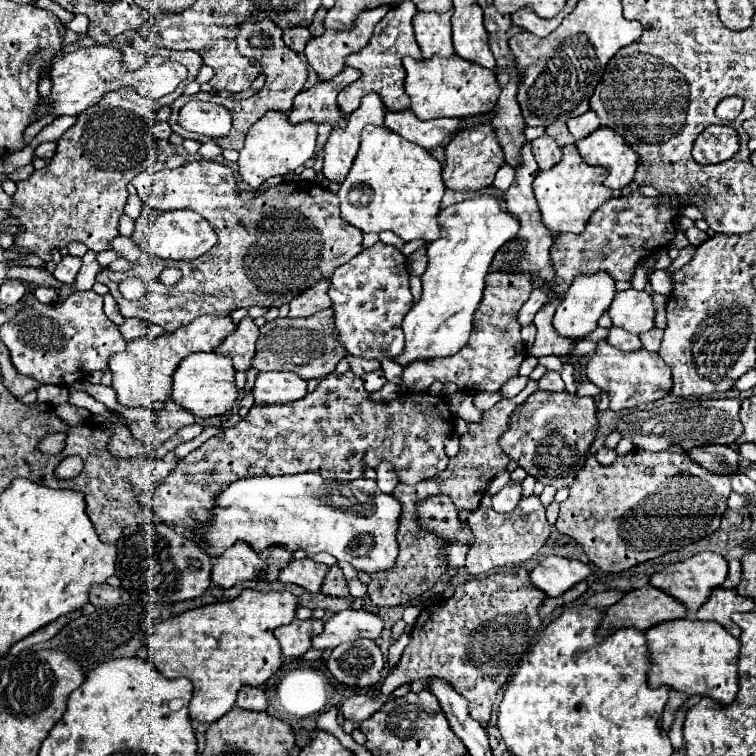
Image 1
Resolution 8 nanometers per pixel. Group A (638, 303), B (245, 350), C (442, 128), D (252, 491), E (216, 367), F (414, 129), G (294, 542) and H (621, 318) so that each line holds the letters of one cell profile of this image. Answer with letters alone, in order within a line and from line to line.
A H
B
C F
D G
E

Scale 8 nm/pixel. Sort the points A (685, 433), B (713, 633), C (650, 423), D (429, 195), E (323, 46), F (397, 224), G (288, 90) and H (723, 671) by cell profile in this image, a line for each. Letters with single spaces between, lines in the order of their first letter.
A C
B H
D F
E
G

